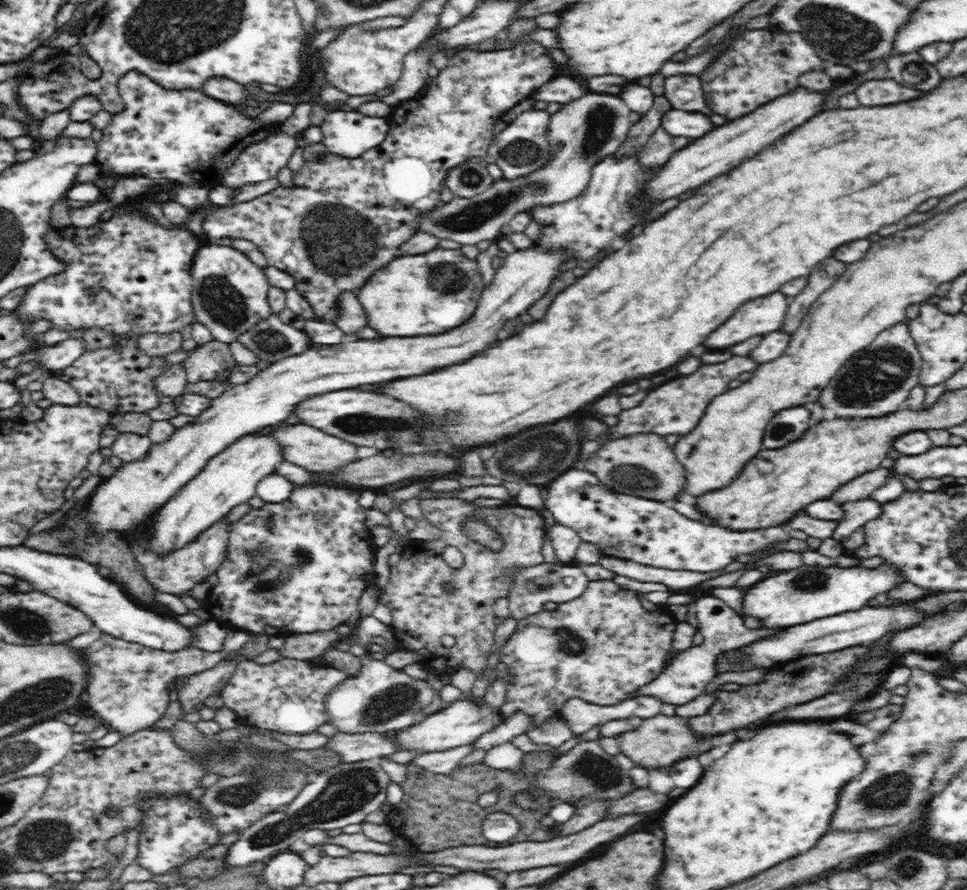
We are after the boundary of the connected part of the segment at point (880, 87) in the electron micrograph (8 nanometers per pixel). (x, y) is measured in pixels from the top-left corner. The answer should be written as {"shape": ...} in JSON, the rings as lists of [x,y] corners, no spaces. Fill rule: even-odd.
{"shape":[[[870,80],[856,88],[860,106],[884,106],[884,104],[898,104],[900,100],[916,100],[922,96],[922,90],[910,90],[900,86],[894,80]]]}

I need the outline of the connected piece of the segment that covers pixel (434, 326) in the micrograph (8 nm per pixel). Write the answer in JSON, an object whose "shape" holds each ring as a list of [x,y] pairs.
{"shape":[[[436,247],[417,255],[401,255],[384,272],[376,272],[356,294],[368,314],[368,326],[380,336],[426,336],[448,332],[472,318],[484,284],[478,264],[460,249]]]}

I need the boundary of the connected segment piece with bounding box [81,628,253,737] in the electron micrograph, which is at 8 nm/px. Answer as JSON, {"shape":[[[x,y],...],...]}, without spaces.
{"shape":[[[229,628],[221,650],[212,653],[194,647],[175,652],[160,651],[102,633],[97,640],[81,650],[87,661],[88,673],[92,674],[88,680],[88,698],[85,703],[90,713],[123,737],[150,729],[166,712],[170,702],[169,686],[174,678],[188,677],[217,666],[231,654],[240,652],[252,636],[253,633]]]}

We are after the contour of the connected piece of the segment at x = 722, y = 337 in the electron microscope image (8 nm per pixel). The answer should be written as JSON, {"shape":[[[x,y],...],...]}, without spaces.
{"shape":[[[780,292],[750,300],[748,304],[744,304],[744,308],[738,308],[716,332],[712,332],[712,336],[704,340],[704,346],[728,348],[746,338],[778,330],[784,316],[787,316],[789,301]]]}

